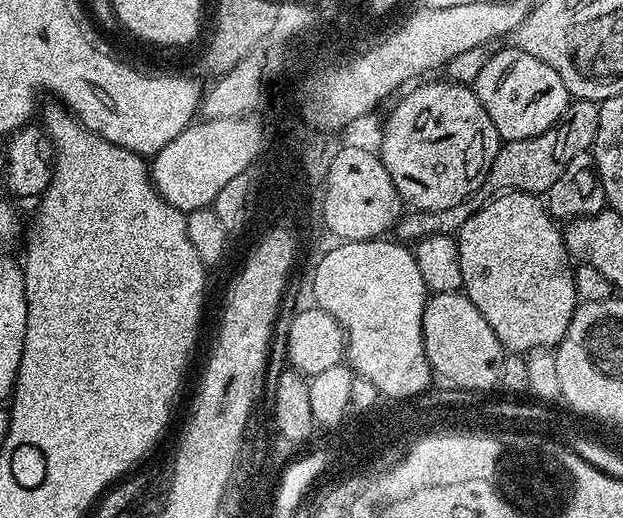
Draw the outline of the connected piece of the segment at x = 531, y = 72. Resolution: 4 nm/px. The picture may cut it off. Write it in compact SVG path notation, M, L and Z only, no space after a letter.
M506 45L495 55L493 52L484 66L477 68L472 90L488 117L492 117L492 125L496 125L498 138L502 141L536 137L549 127L557 127L558 120L572 102L570 91L552 65L536 61L532 53L524 53L513 45Z

